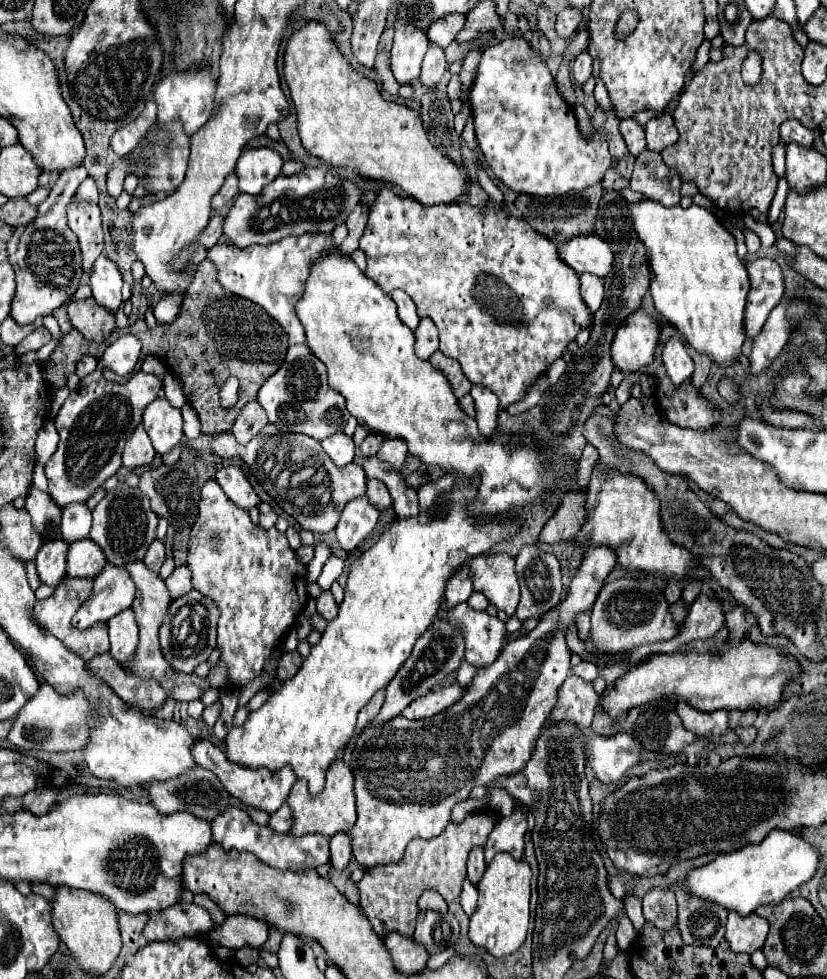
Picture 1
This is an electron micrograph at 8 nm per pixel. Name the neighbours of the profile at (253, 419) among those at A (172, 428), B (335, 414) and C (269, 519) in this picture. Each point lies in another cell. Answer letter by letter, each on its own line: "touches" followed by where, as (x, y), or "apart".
A: apart
B: touches (264, 410)
C: apart

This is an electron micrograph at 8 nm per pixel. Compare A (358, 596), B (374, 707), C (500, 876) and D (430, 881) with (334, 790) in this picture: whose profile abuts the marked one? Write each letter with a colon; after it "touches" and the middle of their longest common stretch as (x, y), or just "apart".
A: touches (324, 780)
B: apart
C: apart
D: apart

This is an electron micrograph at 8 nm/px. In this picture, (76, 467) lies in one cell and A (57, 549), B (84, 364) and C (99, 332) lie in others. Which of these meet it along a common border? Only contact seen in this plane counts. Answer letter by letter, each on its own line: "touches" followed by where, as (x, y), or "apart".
A: apart
B: touches (89, 373)
C: apart

